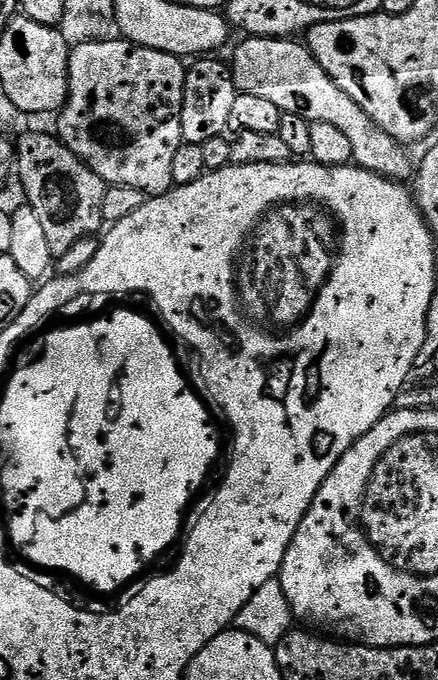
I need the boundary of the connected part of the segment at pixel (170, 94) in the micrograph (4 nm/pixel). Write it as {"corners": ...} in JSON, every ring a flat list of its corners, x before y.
{"corners":[[113,38,104,41,90,41,73,47,68,54,68,101,58,113,60,119,60,132,58,138,68,149,74,153,80,161,94,174,101,176,105,184,111,186,134,186,134,190,142,190,149,197,160,196,163,192,169,192,174,187,171,175,173,173,173,161,178,150,184,142,182,134,182,94,184,93,184,74,186,64,179,56,171,56,162,50,150,50,137,44,132,44,123,38]]}

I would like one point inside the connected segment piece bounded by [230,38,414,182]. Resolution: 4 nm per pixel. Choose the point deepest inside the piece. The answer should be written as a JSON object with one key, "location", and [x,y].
{"location":[277,69]}

